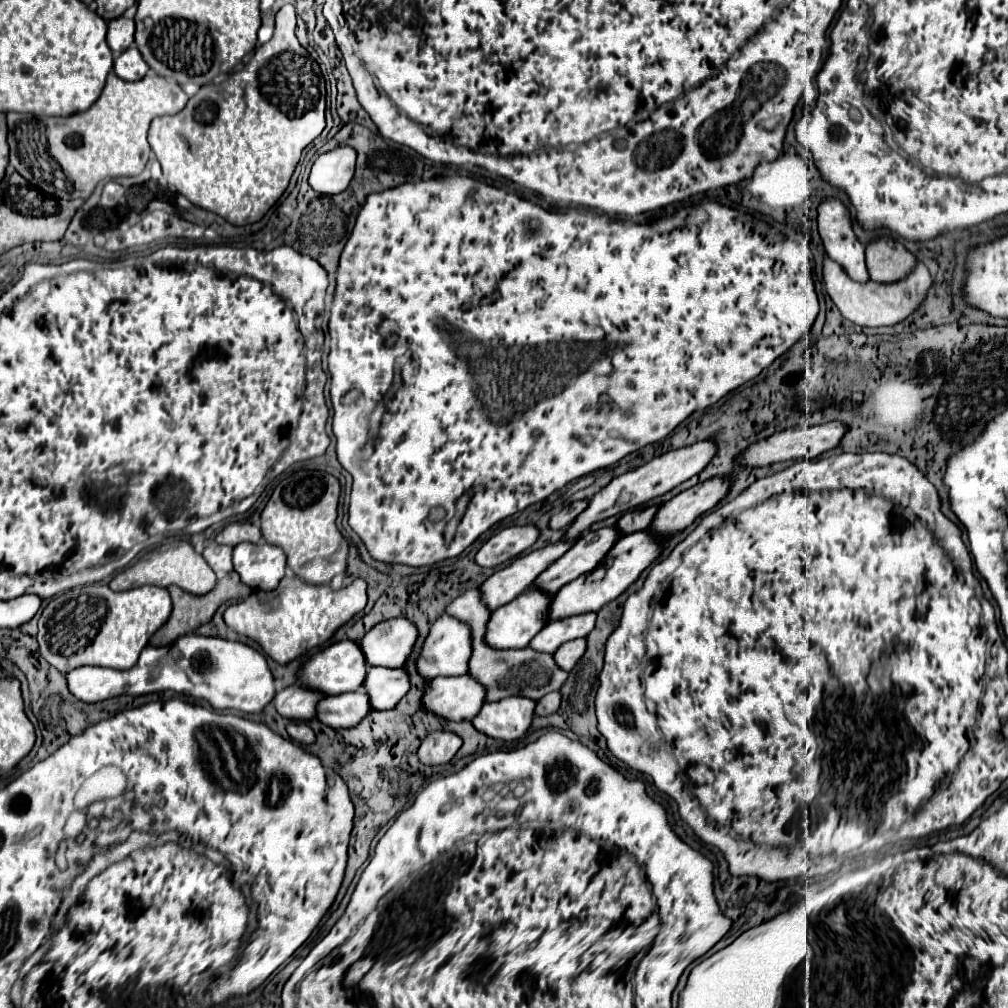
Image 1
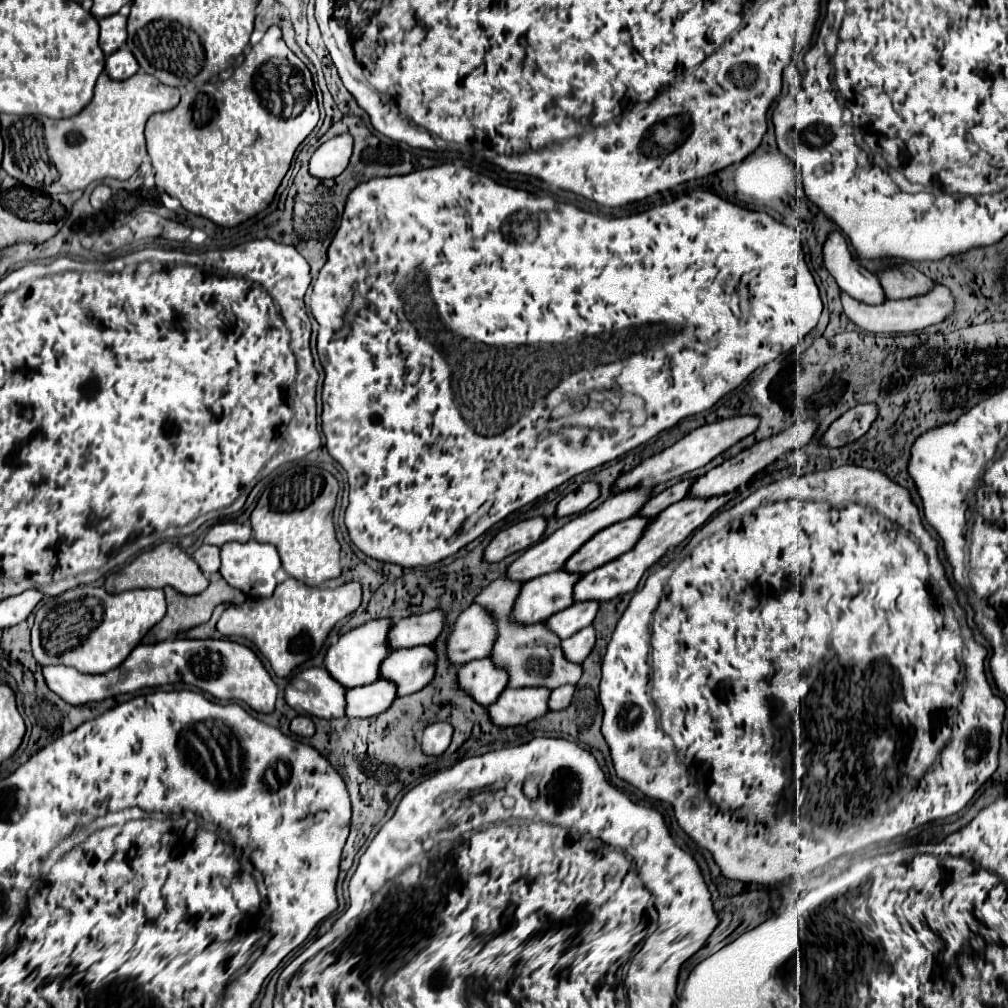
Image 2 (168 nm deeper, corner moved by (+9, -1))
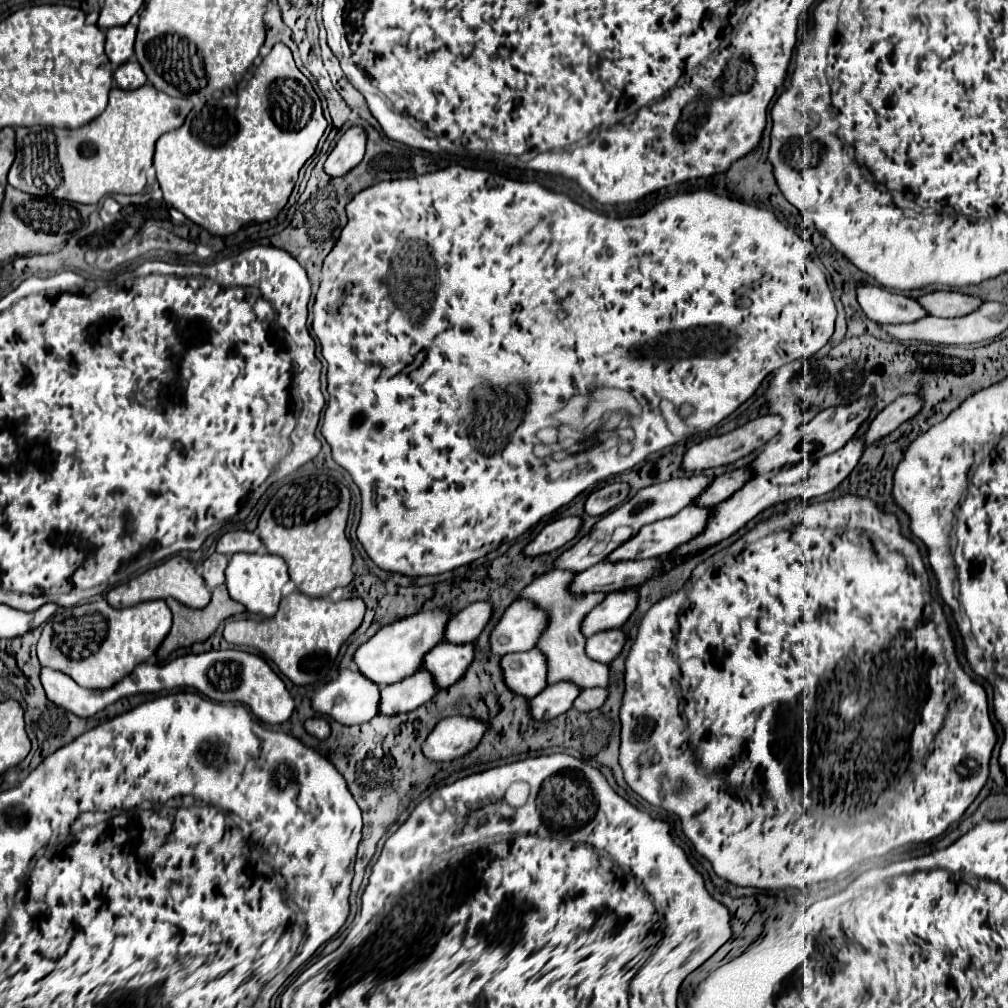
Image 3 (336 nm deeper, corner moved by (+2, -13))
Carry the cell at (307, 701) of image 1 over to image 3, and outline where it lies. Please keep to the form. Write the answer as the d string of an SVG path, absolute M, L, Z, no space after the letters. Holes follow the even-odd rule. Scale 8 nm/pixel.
M346 670L340 672L340 676L320 688L316 688L312 692L312 708L318 714L324 714L328 718L334 718L336 722L344 724L344 726L356 726L356 724L364 724L368 722L372 716L378 714L376 710L376 698L380 688L372 686L372 682L368 682L362 674L356 674L356 670Z

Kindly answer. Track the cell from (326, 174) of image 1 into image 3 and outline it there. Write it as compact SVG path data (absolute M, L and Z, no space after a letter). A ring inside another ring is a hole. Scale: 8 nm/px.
M360 126L348 128L344 136L338 140L336 148L330 152L324 172L330 178L346 176L352 168L356 168L364 158L364 146L366 146L366 132Z

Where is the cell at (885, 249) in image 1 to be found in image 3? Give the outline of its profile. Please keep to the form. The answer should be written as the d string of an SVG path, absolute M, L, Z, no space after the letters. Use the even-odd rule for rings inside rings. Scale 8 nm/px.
M930 292L924 294L920 298L916 298L916 302L930 314L930 316L942 316L942 318L952 318L952 316L964 316L972 310L976 310L982 300L974 298L974 296L966 296L960 292Z

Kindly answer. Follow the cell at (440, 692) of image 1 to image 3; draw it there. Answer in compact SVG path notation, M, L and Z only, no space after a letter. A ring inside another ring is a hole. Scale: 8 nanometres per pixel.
M536 648L520 654L506 654L500 660L500 668L504 684L518 696L530 700L546 688L544 656Z

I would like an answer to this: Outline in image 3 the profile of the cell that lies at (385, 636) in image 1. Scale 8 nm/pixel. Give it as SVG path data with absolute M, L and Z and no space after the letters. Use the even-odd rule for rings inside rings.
M474 602L456 616L452 616L444 630L444 640L450 644L470 644L478 638L480 630L492 616L488 602Z

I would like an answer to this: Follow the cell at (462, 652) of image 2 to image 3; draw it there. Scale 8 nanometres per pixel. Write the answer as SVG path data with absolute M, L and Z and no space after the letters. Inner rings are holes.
M514 600L490 634L490 652L506 656L512 652L532 650L546 626L546 614L532 602Z

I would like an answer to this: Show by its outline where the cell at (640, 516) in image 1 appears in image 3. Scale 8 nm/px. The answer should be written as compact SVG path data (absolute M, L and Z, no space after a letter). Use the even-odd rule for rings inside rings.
M740 468L740 470L734 470L734 472L726 472L718 478L714 478L710 482L710 486L706 490L702 490L694 500L692 504L696 506L702 506L702 508L712 508L716 502L722 502L724 498L732 496L736 490L740 490L750 478L750 470L748 468Z

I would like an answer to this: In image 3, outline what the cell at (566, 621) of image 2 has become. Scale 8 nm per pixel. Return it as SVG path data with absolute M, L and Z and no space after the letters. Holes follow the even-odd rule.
M636 590L606 594L606 598L582 618L580 632L586 638L590 638L596 632L620 628L630 618L636 604L638 604L638 592Z

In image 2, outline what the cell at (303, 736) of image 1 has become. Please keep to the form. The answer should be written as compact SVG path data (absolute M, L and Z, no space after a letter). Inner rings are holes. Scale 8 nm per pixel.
M297 716L291 722L291 732L301 734L301 736L313 736L315 734L315 724L309 716Z

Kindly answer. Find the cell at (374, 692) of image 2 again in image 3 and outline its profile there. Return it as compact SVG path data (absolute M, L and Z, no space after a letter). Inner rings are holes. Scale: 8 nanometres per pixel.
M418 670L416 674L392 684L380 688L380 702L378 702L378 714L384 716L398 716L404 712L412 712L424 702L428 702L438 688L432 684L432 676L424 670Z

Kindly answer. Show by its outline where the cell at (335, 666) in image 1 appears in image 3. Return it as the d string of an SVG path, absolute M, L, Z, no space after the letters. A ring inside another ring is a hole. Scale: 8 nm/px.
M414 614L412 618L396 620L388 626L382 626L368 642L364 642L356 654L354 664L360 674L378 686L390 686L412 676L422 662L422 656L442 640L444 626L450 614Z

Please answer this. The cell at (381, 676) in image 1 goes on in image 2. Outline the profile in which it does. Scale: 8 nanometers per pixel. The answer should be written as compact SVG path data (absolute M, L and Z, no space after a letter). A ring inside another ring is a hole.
M433 646L401 648L387 656L381 666L381 678L397 684L397 694L419 692L433 680L437 652Z

